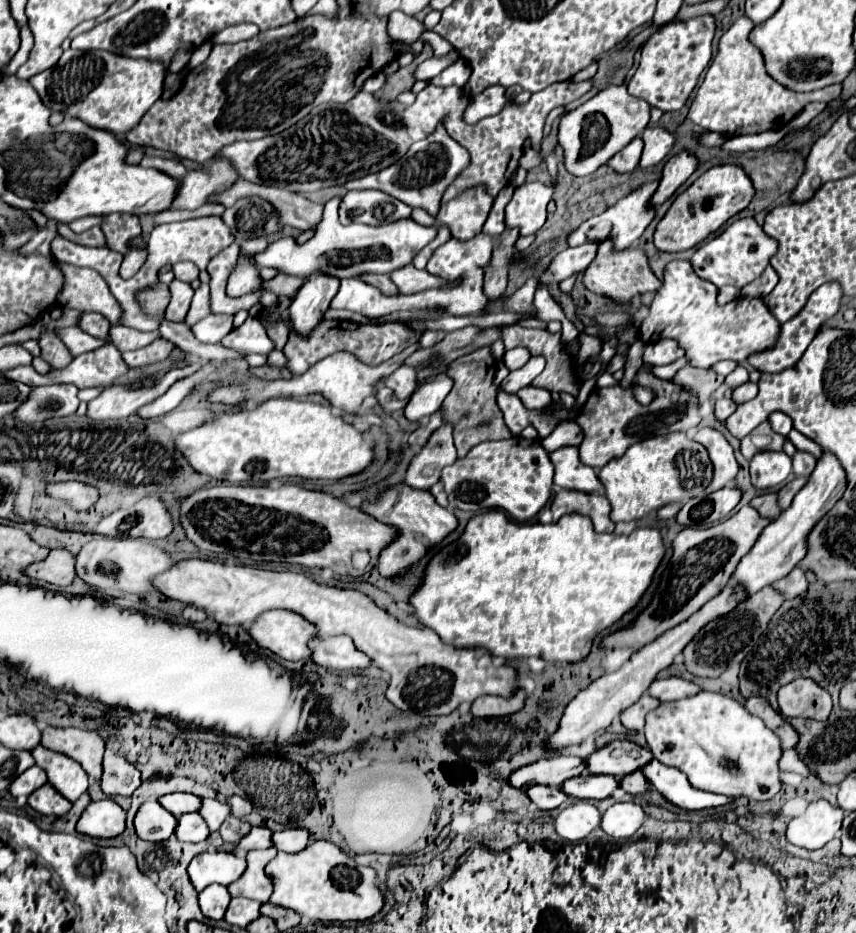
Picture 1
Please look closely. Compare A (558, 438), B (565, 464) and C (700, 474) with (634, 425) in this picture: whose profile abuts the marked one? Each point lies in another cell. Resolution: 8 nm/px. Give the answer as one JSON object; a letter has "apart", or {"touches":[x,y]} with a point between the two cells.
{"A":{"touches":[580,428]},"B":{"touches":[583,462]},"C":{"touches":[641,440]}}

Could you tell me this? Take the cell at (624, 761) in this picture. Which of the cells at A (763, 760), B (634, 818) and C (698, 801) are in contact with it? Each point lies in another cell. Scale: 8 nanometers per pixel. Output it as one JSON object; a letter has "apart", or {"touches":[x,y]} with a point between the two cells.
{"A":{"touches":[650,752]},"B":"apart","C":{"touches":[646,762]}}

